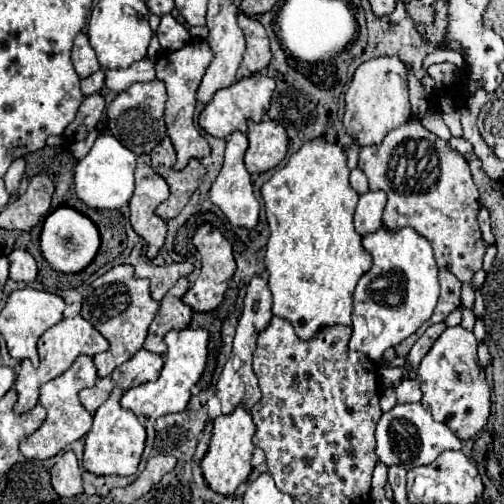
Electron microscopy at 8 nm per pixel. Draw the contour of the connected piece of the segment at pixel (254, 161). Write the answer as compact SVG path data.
M276 120L248 122L248 140L246 168L250 174L266 172L278 166L288 152L286 130Z

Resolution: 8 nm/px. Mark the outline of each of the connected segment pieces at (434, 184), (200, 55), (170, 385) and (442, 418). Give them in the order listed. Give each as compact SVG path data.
M408 120L404 126L392 130L380 146L366 146L360 150L358 168L368 176L370 190L382 190L388 196L382 226L386 230L398 230L404 226L414 228L420 236L424 236L432 248L438 268L446 268L458 276L462 282L462 306L474 308L474 290L472 290L472 276L476 270L482 268L482 258L486 252L486 242L482 240L478 228L478 188L472 182L468 162L462 154L452 150L446 140L438 138L436 134L428 132L420 120Z
M206 40L200 42L190 42L180 50L166 52L158 58L156 62L156 76L166 84L168 90L168 102L166 102L166 126L168 126L168 136L172 138L172 144L178 154L176 170L184 170L190 158L206 158L210 154L210 144L208 140L200 134L200 130L194 128L194 108L196 108L196 90L202 82L202 76L212 62L212 50Z
M184 328L184 330L172 330L166 334L166 362L162 368L162 374L156 382L146 382L136 388L130 388L124 392L120 404L128 410L132 410L138 418L158 418L172 412L184 412L190 402L190 390L200 380L206 360L208 360L208 332L200 328Z
M462 326L446 328L416 370L422 390L420 404L436 422L444 422L460 440L476 436L490 416L490 386L486 382L484 368L478 364L476 348L478 342L470 330L464 330Z

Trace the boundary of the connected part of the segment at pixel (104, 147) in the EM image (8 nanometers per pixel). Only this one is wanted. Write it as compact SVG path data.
M102 134L94 142L92 150L86 158L82 158L76 166L76 194L88 206L96 210L116 210L134 194L134 168L136 168L136 154L124 148L114 136Z

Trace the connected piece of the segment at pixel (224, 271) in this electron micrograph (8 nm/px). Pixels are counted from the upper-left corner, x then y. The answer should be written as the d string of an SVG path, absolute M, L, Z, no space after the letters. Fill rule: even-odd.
M202 224L202 226L196 230L192 242L194 242L196 250L198 250L200 256L202 256L202 270L200 270L198 280L196 280L194 286L184 294L182 300L184 300L192 310L196 310L196 312L210 312L210 310L214 310L218 304L222 304L224 292L226 292L226 288L228 288L228 282L230 282L230 278L232 278L234 272L236 272L236 262L234 262L234 254L232 254L232 244L224 238L224 234L222 234L220 230L212 228L210 224Z

